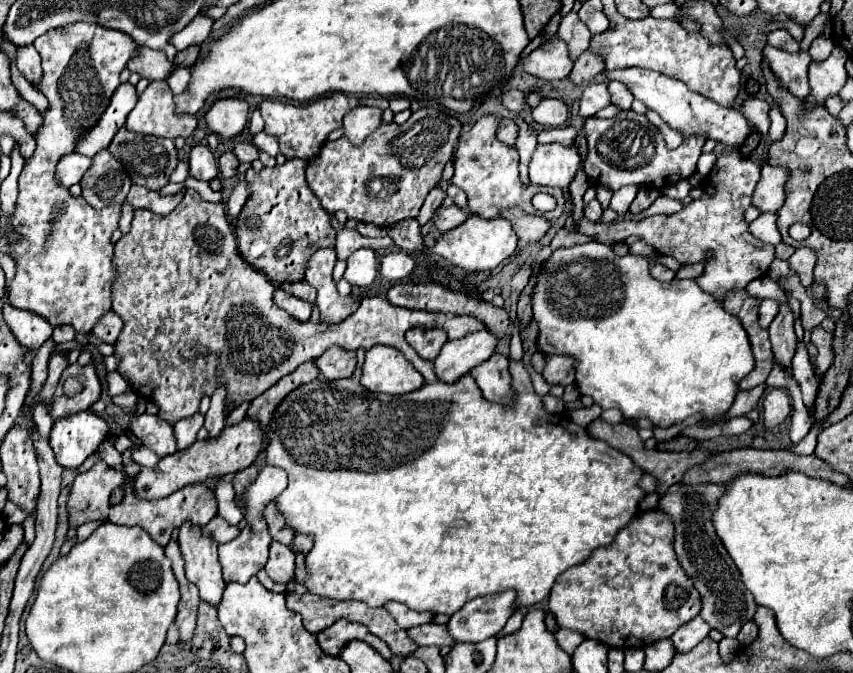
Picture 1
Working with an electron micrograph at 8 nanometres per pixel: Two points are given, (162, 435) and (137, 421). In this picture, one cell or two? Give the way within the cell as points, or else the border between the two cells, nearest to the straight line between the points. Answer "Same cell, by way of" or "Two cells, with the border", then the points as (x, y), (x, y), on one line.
Same cell, by way of (150, 423)

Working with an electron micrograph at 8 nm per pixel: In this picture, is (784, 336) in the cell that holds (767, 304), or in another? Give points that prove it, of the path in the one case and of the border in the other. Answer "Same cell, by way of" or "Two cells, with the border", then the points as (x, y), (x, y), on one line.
Two cells, with the border (768, 330), (770, 323), (773, 323), (774, 317), (776, 317), (777, 315), (779, 304)

